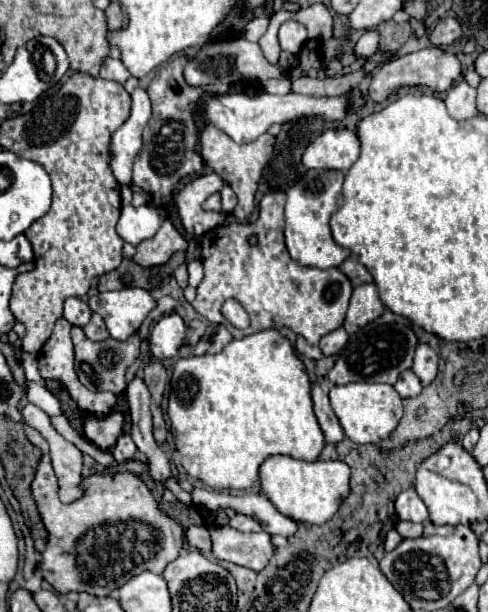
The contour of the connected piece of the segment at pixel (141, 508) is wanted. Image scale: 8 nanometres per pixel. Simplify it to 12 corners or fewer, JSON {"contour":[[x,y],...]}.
{"contour":[[47,440],[31,484],[59,592],[109,596],[183,546],[131,472],[93,474],[59,500]]}

